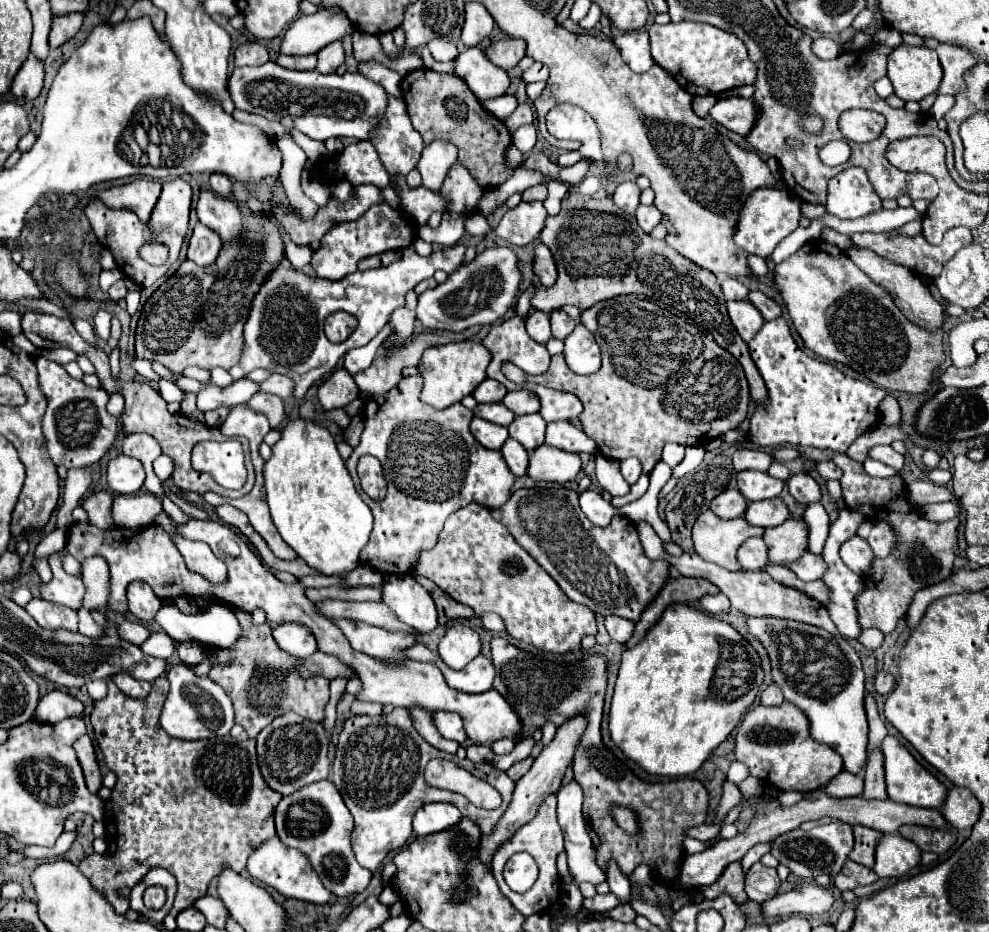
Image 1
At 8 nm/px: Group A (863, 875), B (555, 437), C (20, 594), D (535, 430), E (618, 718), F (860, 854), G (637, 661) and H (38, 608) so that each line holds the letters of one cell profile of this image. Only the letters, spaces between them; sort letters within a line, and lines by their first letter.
A
B
C
D
E G
F
H

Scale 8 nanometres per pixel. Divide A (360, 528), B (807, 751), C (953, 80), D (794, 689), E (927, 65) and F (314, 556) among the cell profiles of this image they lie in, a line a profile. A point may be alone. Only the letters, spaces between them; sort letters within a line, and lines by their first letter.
A F
B
C
D
E

